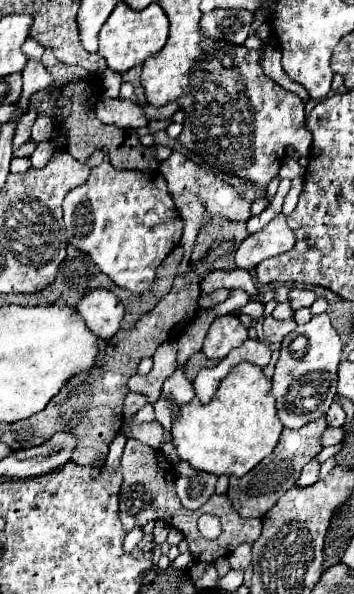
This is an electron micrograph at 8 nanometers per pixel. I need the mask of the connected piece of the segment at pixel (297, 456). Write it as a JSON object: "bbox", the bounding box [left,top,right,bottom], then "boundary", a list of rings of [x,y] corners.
{"bbox":[226,417,326,517],"boundary":[[[318,417],[296,431],[284,429],[280,435],[280,441],[276,445],[276,451],[272,451],[272,455],[268,459],[264,459],[264,463],[260,463],[260,467],[256,467],[256,471],[248,471],[248,475],[244,475],[244,479],[230,477],[230,487],[228,487],[226,495],[228,495],[228,499],[232,499],[232,507],[236,507],[240,517],[262,517],[278,501],[278,497],[284,491],[294,487],[294,481],[300,475],[302,467],[322,449],[320,435],[324,429],[326,429],[326,417]]]}

